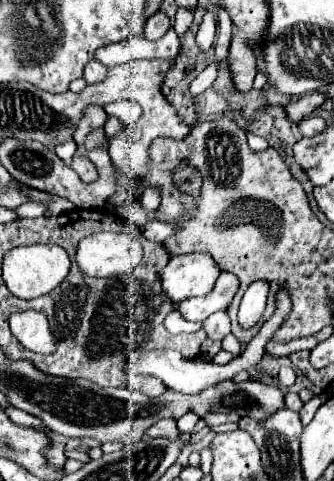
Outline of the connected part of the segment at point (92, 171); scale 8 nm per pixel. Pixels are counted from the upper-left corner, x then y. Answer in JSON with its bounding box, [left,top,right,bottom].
[72,158,98,184]

